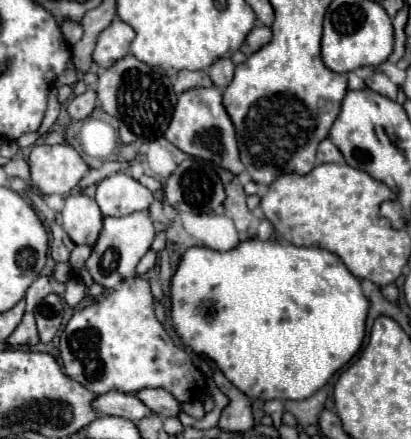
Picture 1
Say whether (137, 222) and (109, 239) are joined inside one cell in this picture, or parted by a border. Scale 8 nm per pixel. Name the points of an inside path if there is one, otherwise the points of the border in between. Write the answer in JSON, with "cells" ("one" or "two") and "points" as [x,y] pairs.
{"cells":"one","points":[[121,225]]}

